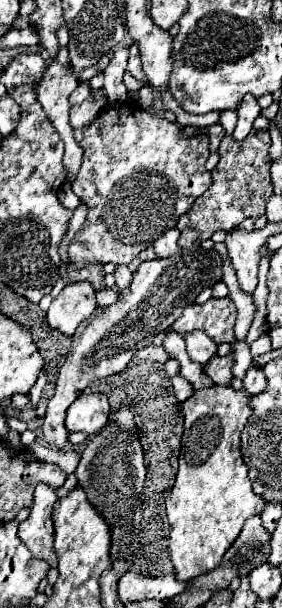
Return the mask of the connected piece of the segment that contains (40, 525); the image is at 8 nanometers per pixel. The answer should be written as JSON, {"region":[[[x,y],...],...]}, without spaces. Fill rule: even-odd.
{"region":[[[37,483],[33,491],[31,513],[25,521],[19,523],[19,537],[27,549],[47,561],[51,567],[57,567],[57,555],[53,549],[53,505],[57,501],[57,491],[45,483]]]}

